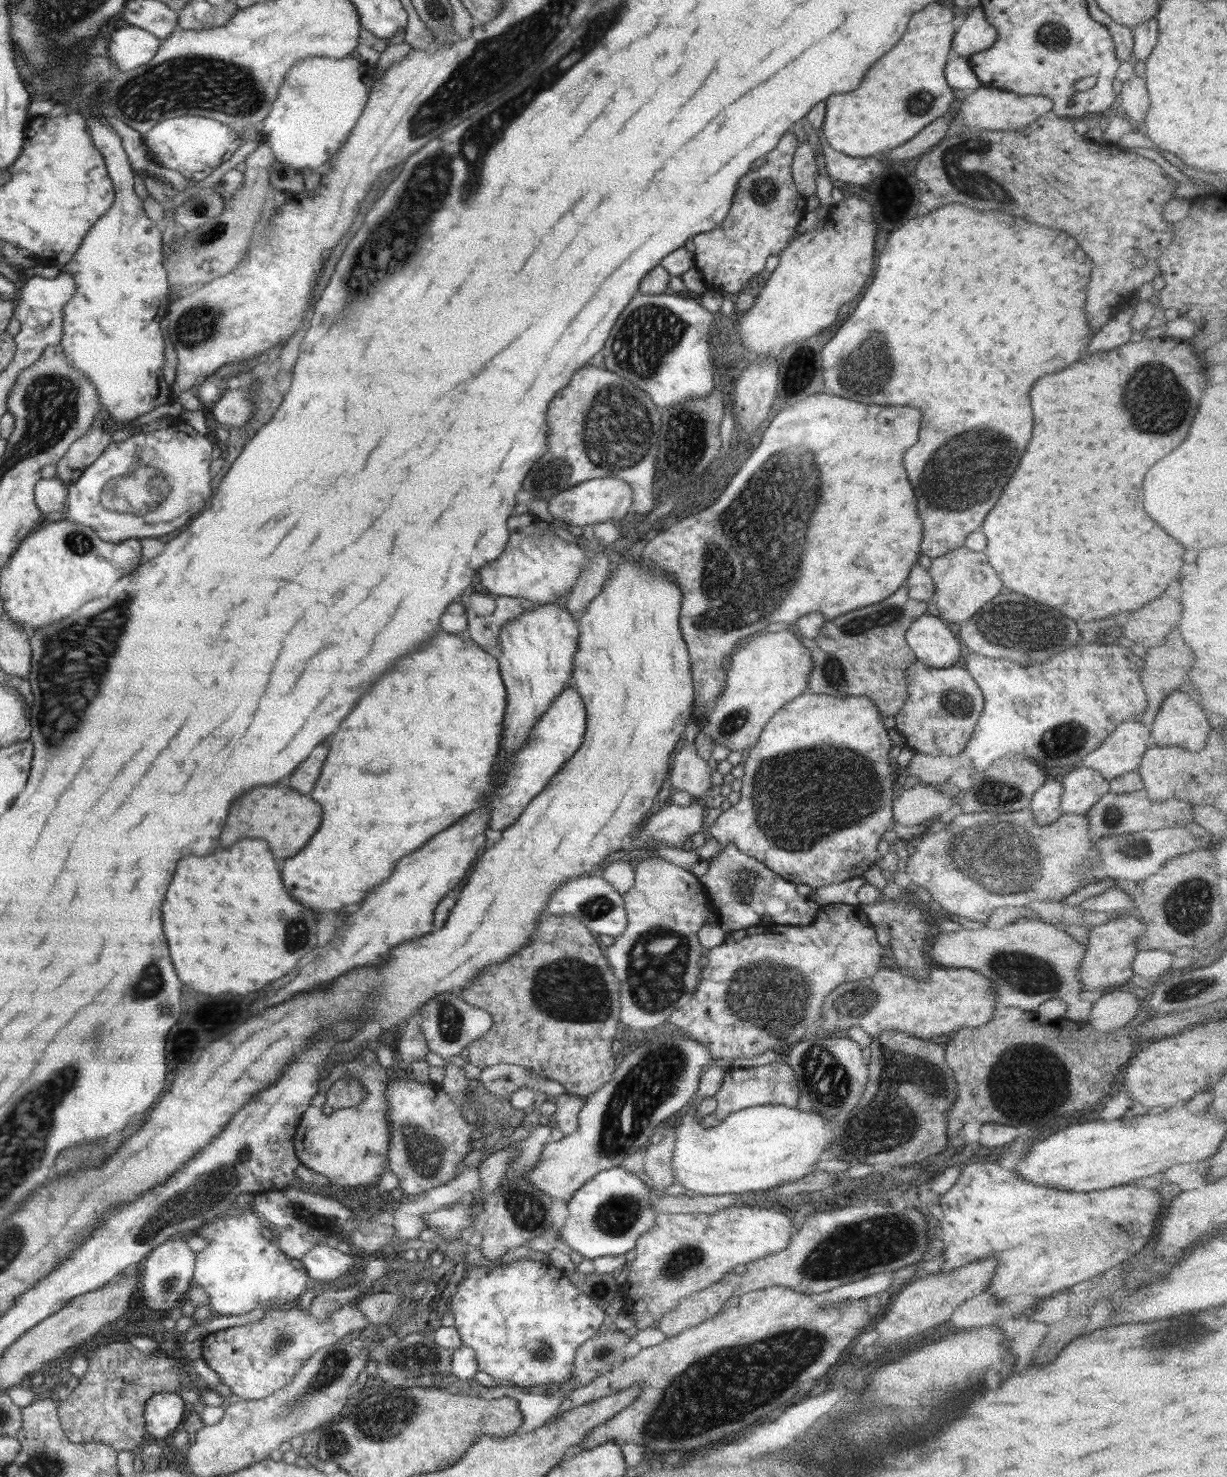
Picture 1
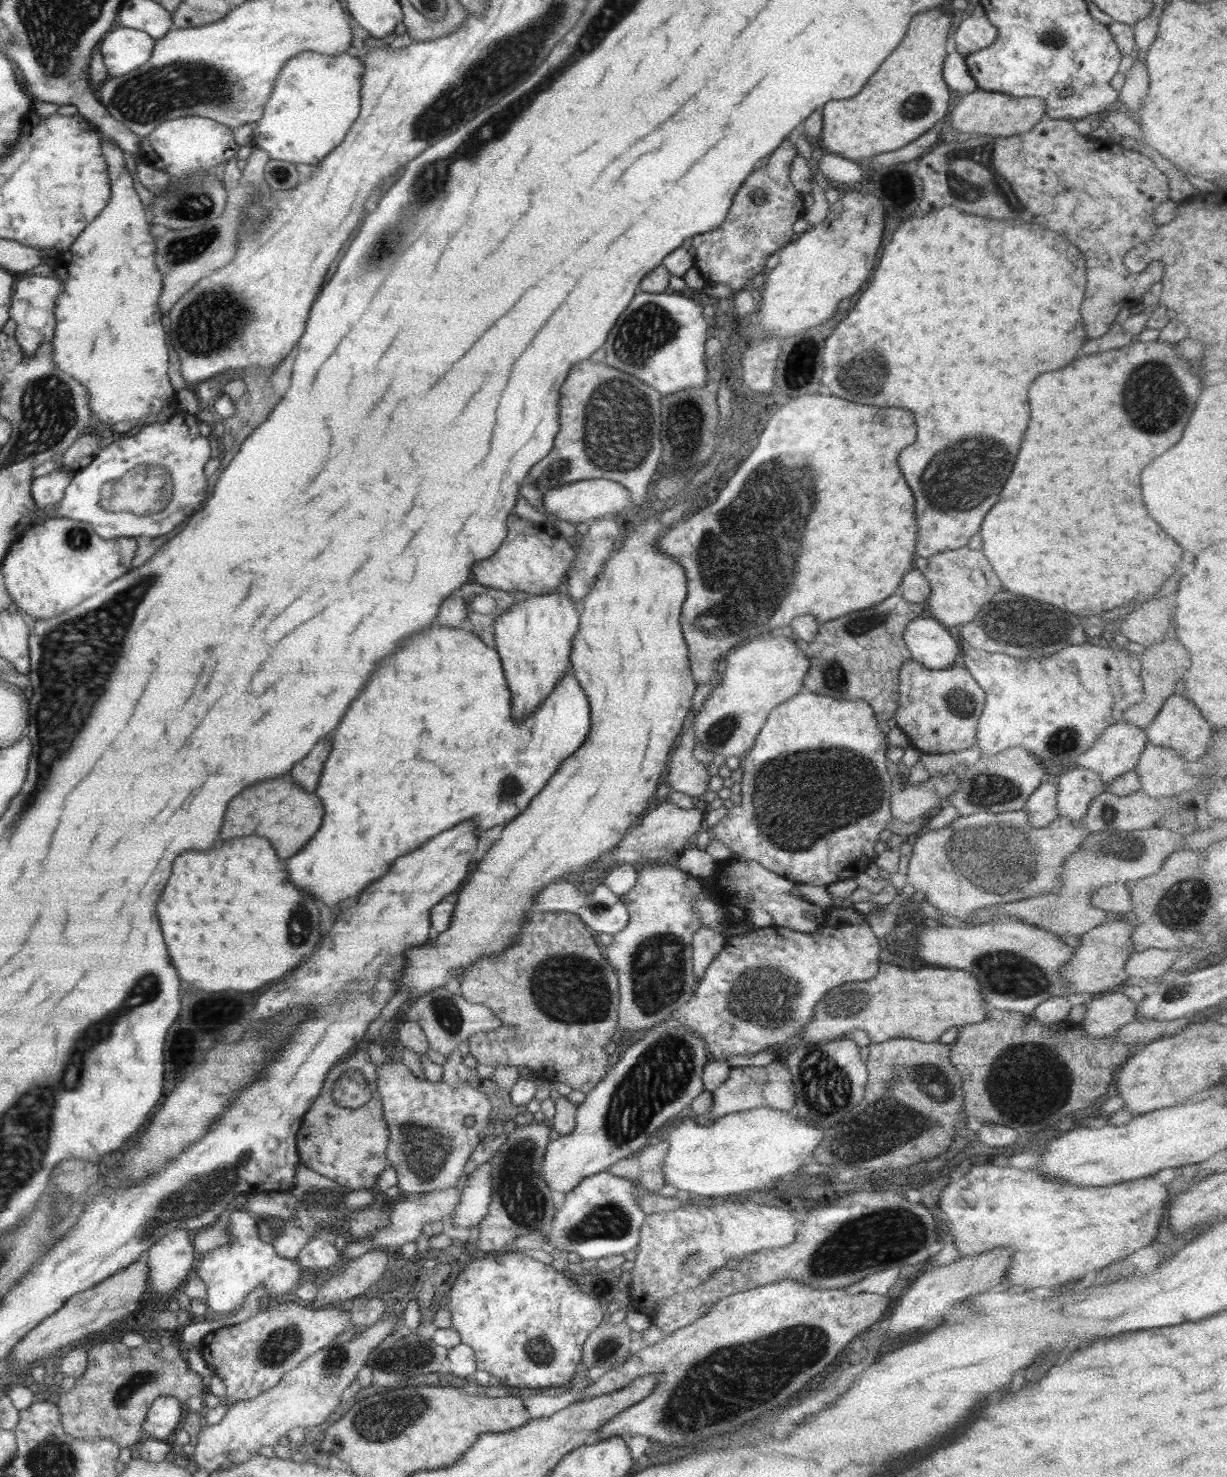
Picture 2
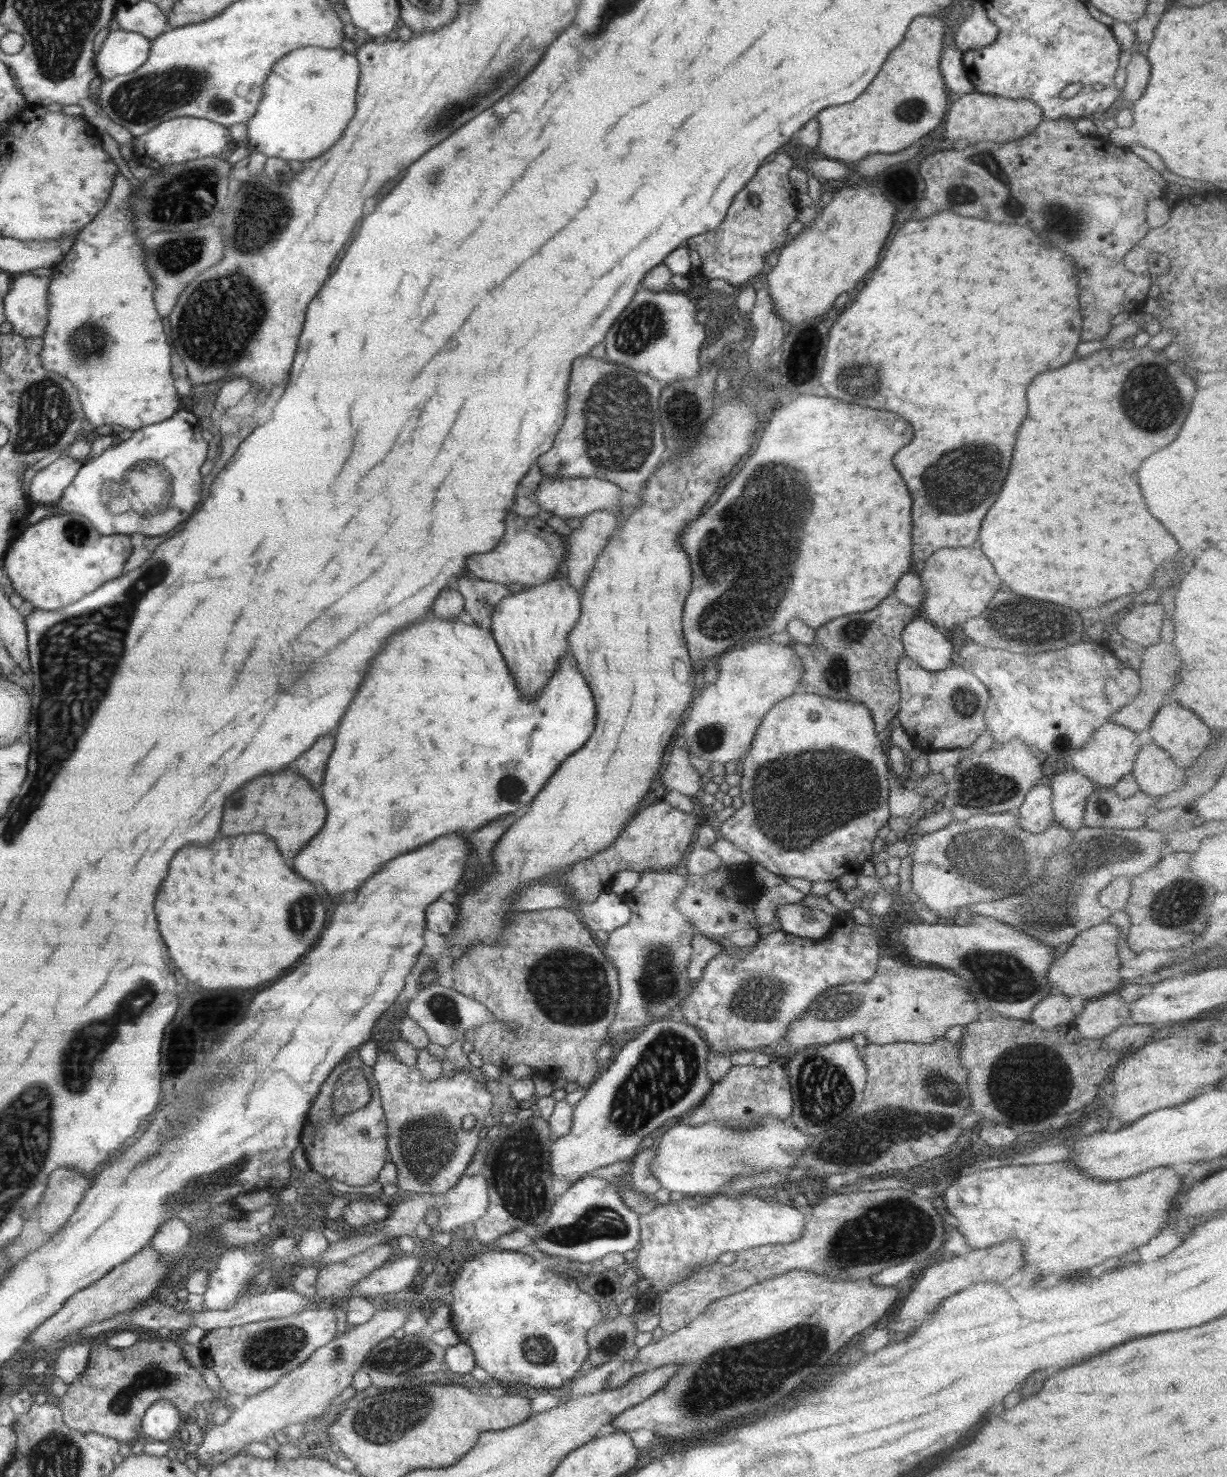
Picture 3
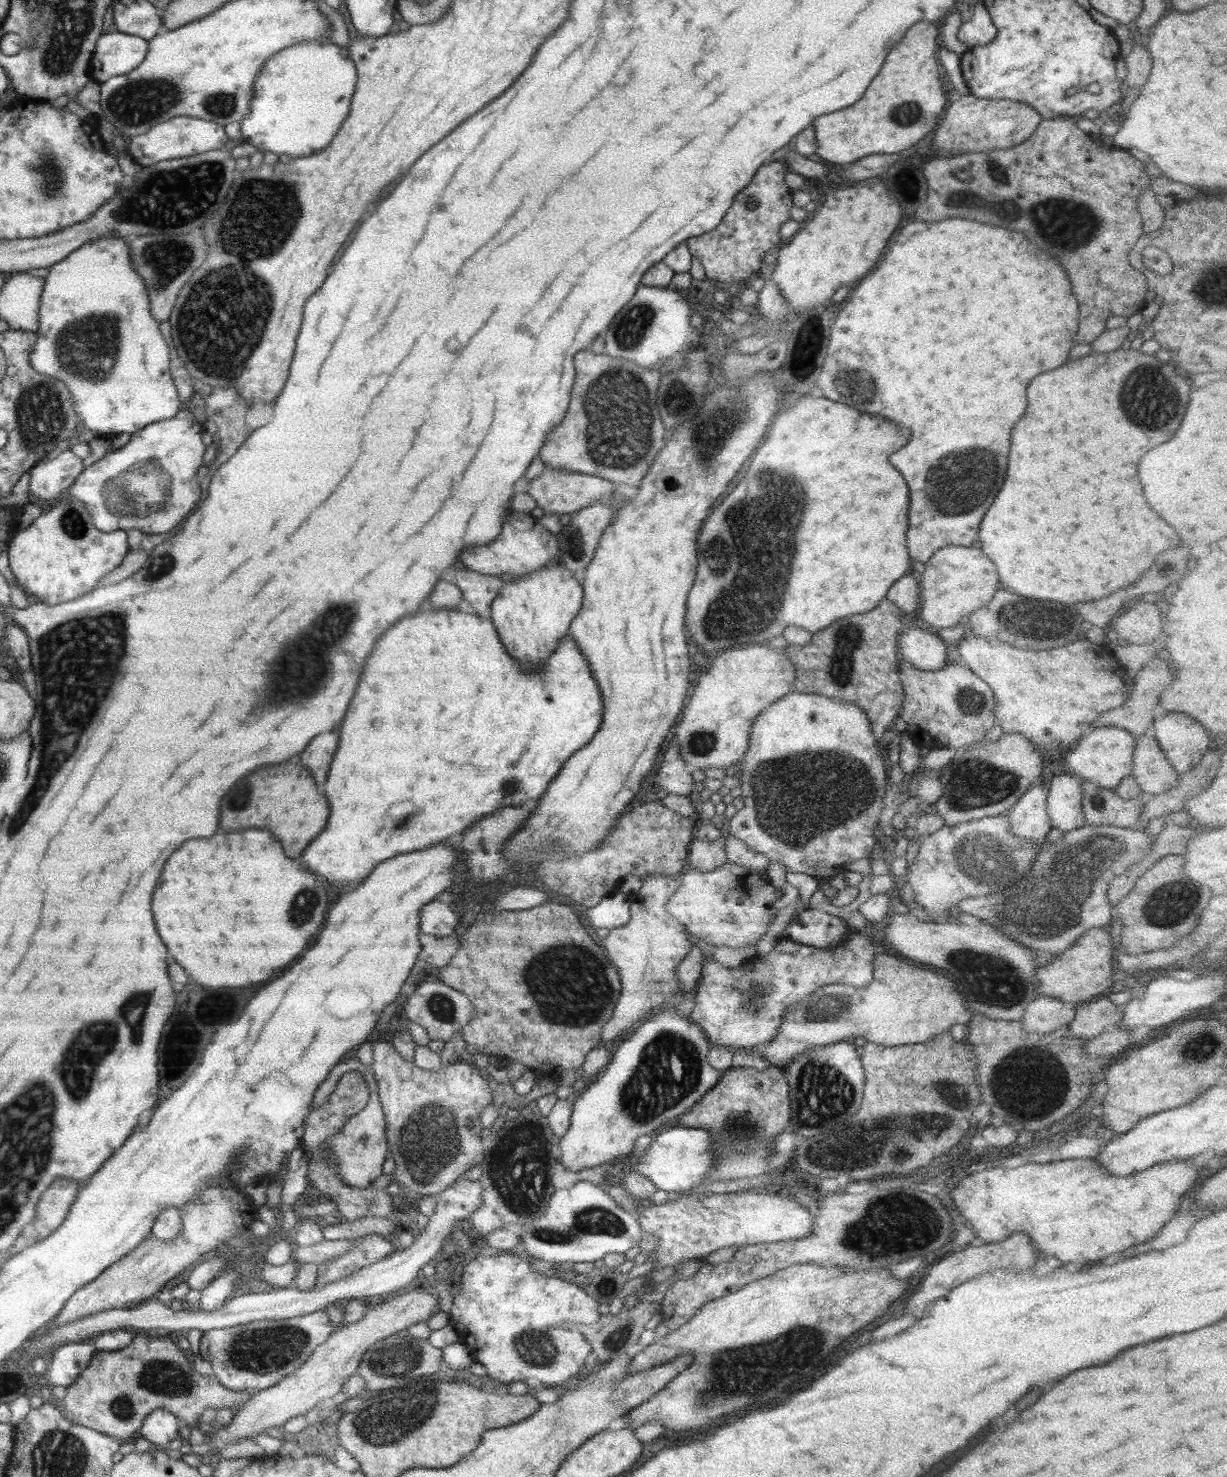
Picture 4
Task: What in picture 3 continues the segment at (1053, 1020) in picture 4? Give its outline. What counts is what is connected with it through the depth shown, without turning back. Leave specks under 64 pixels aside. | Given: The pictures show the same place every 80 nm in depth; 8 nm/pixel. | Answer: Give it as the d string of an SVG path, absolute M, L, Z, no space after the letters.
M1058 992L1037 1002L1028 1020L1042 1030L1050 1030L1061 1024L1071 1025L1078 1015L1077 1011L1073 1000Z

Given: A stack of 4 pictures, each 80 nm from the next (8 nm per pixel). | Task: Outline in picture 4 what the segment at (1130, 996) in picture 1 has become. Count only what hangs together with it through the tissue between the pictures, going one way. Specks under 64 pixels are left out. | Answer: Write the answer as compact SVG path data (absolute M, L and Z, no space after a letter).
M1107 995L1076 1005L1075 1017L1068 1029L1072 1036L1092 1039L1122 1023L1124 1006L1118 1006Z

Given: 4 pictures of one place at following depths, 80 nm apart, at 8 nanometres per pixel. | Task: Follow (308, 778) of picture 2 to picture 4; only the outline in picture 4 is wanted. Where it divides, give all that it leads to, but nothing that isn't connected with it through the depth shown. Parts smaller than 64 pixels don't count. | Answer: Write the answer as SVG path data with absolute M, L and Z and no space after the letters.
M324 732L320 736L315 736L308 744L308 748L302 752L302 764L310 768L318 786L326 782L328 768L338 748L338 741L338 732L328 732L328 734Z

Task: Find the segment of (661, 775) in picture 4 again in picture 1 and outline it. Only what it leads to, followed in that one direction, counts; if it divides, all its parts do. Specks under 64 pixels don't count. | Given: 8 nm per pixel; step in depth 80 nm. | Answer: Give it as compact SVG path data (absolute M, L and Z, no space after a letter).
M691 719L684 732L685 743L674 756L670 766L670 780L674 790L686 791L695 797L704 797L712 785L712 773L707 760L696 751L694 739L701 730L700 720Z

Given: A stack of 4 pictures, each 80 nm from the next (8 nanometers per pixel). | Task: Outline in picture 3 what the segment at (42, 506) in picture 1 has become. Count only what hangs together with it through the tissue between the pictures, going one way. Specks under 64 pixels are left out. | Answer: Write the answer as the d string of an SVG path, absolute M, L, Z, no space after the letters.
M63 454L53 464L40 470L30 482L29 498L33 504L56 502L64 494L64 489L82 468L83 462Z

